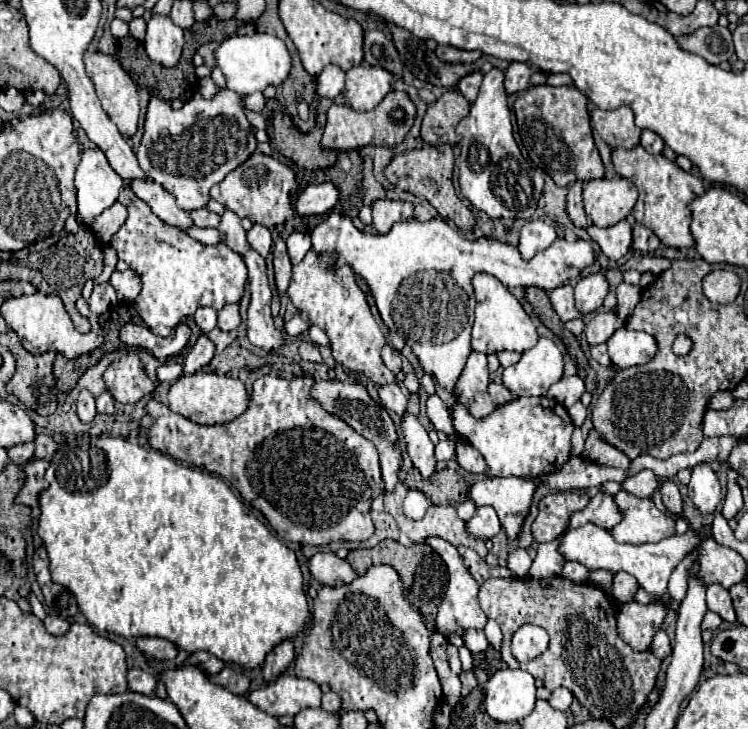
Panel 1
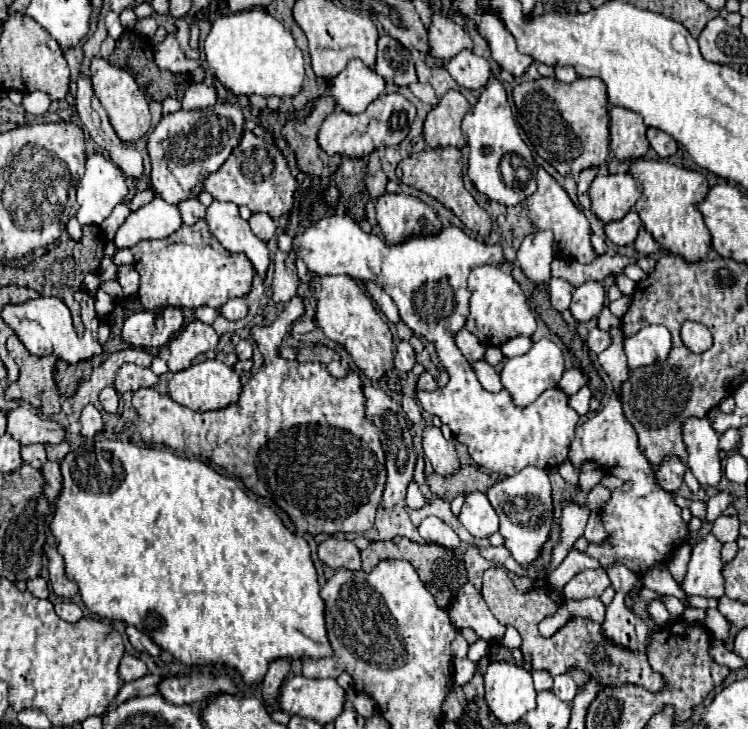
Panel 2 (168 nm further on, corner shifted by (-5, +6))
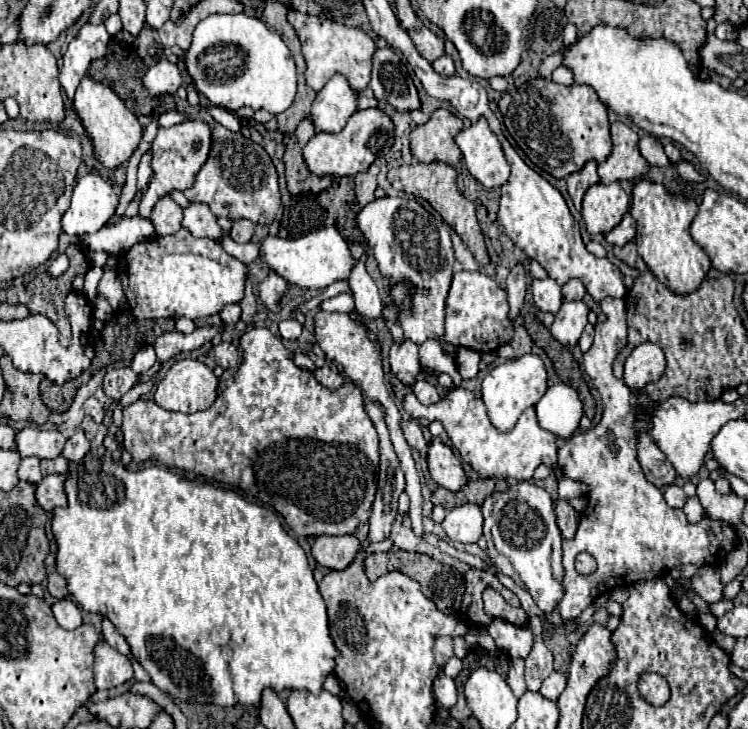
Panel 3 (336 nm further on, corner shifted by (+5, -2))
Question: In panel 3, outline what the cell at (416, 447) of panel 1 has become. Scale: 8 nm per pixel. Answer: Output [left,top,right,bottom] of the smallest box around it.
[428,440,466,492]

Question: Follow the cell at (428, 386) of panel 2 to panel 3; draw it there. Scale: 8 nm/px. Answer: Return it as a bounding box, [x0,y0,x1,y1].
[412,380,440,404]

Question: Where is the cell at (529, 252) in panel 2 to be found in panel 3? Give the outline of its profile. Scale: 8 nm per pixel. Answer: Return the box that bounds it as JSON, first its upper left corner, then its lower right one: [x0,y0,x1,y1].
[506,264,526,322]

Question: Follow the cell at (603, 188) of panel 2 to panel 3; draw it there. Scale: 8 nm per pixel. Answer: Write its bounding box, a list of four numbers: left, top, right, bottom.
[582,182,630,234]

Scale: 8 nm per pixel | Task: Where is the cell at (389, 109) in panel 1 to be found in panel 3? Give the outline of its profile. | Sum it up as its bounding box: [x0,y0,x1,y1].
[304,108,394,176]

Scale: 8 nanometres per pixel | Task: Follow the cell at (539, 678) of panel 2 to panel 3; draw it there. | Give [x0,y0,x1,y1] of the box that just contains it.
[526,616,554,692]

